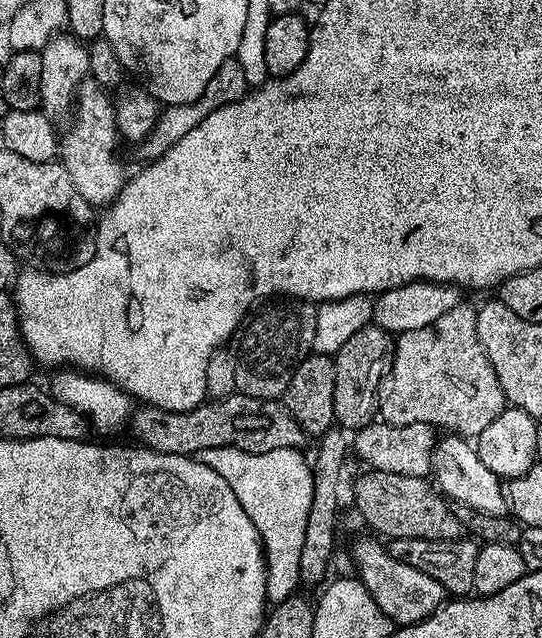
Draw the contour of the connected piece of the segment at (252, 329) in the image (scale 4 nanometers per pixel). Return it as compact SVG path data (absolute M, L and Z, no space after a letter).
M280 295L259 302L244 316L234 334L236 349L231 350L236 392L263 401L283 398L294 371L313 352L316 308L313 302Z

